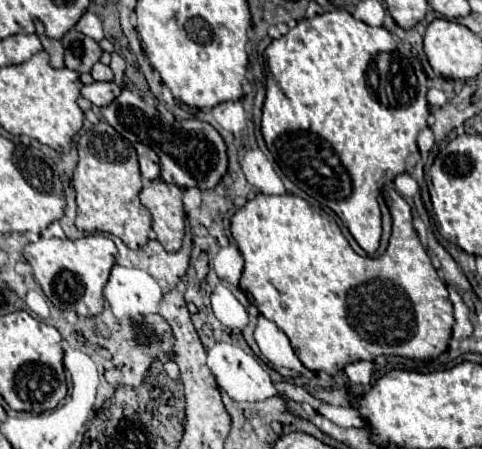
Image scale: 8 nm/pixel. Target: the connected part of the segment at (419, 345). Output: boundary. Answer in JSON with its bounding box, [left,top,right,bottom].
[231,190,453,374]

